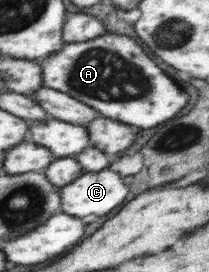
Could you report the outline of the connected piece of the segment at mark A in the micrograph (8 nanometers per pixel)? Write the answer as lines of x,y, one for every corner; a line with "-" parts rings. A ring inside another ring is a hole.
111,33
79,44
67,43
67,48
40,62
42,86
83,100
98,110
100,116
120,120
123,124
139,126
143,130
159,126
175,118
187,106
189,95
167,78
167,74
141,50
143,48
133,38
-
127,74
131,74
131,80
127,80
-
137,82
141,82
141,96
137,94

